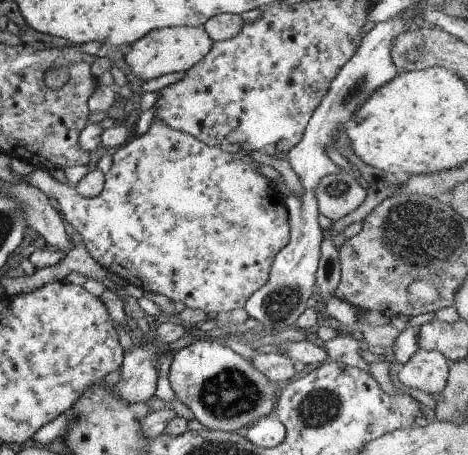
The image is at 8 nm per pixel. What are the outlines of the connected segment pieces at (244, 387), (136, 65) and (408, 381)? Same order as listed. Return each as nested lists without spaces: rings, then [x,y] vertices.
[[[216,337],[203,338],[176,350],[167,380],[174,398],[191,410],[194,419],[203,428],[231,433],[271,413],[280,391],[273,388],[249,360],[235,354],[222,339]]]
[[[201,26],[161,28],[152,30],[139,40],[125,46],[122,58],[126,68],[129,68],[133,76],[137,76],[139,80],[147,81],[157,78],[157,76],[163,76],[163,74],[173,74],[173,72],[190,69],[207,56],[213,43],[214,41],[205,34]]]
[[[418,349],[395,372],[396,384],[404,389],[413,388],[425,394],[440,393],[448,377],[447,358],[437,351]]]

